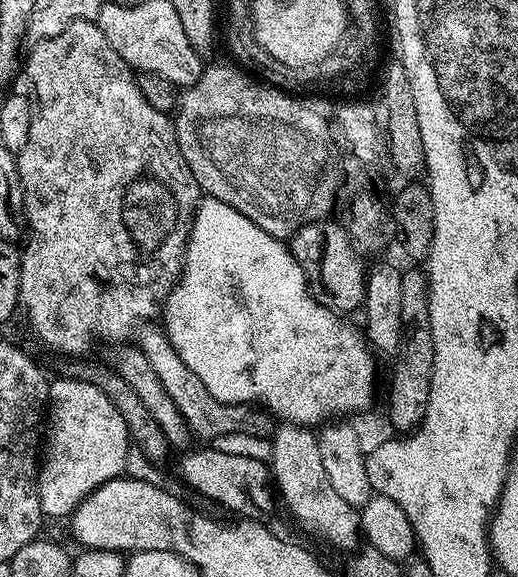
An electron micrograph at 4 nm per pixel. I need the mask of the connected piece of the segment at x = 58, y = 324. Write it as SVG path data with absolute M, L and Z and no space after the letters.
M78 19L73 21L73 25L69 25L69 29L65 29L65 33L57 33L57 37L49 37L48 39L40 39L34 44L35 47L25 59L25 75L27 71L27 83L31 86L29 90L30 98L33 100L31 104L31 112L33 113L33 121L29 125L29 141L25 141L25 145L17 152L17 169L21 177L21 185L23 186L23 214L25 216L26 226L31 226L31 244L27 248L22 248L21 258L19 260L19 301L21 311L27 314L27 323L31 326L31 331L48 347L51 351L56 351L59 355L83 355L91 347L94 339L126 339L132 338L134 327L141 322L151 321L160 314L161 308L166 303L169 293L174 289L179 277L183 273L183 254L187 252L187 239L191 235L191 225L195 217L195 210L199 208L199 200L201 192L197 181L193 177L193 173L189 169L189 165L185 161L185 157L181 153L181 149L177 145L177 137L175 136L175 124L169 118L168 112L153 109L153 105L149 103L141 93L137 82L137 75L132 68L128 67L127 62L117 53L117 49L113 49L113 45L109 45L109 41L105 41L105 33L101 33L98 22L89 19Z

